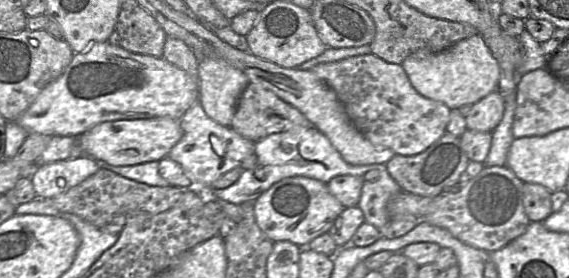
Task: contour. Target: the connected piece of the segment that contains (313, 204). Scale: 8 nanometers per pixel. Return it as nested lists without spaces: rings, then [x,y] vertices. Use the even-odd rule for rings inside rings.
[[[303,176],[288,177],[274,183],[254,201],[255,219],[261,231],[273,242],[290,241],[300,249],[328,232],[344,209],[326,183]]]

